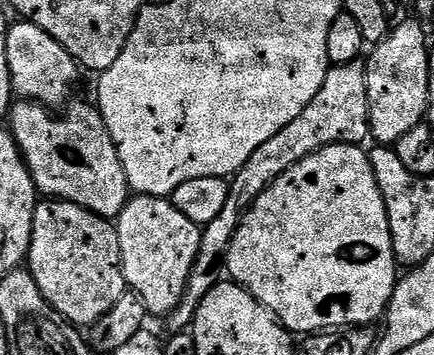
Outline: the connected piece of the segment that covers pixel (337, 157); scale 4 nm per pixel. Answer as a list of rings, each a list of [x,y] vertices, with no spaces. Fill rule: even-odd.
[[[336,144],[328,148],[320,148],[312,156],[300,160],[288,172],[281,174],[264,192],[260,192],[258,199],[251,204],[250,209],[242,216],[240,228],[230,241],[228,256],[226,257],[226,274],[250,293],[250,295],[264,308],[273,312],[275,318],[294,336],[309,336],[321,334],[323,330],[336,330],[344,326],[370,326],[381,319],[386,313],[388,304],[392,300],[394,285],[400,277],[400,263],[394,257],[392,248],[392,232],[388,224],[388,212],[384,204],[384,196],[376,184],[376,176],[372,172],[370,155],[362,146]]]

